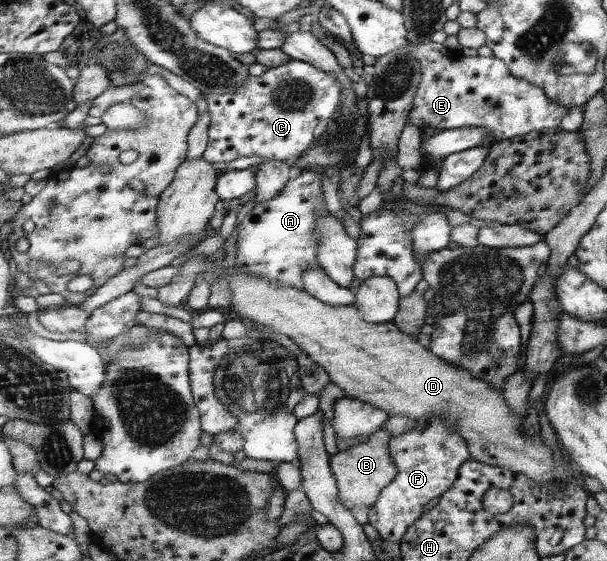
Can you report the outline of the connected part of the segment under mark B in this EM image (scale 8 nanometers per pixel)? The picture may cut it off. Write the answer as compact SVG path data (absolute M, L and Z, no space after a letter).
M385 424L381 425L380 431L368 436L366 443L339 451L329 458L331 472L339 489L339 502L350 511L361 505L372 507L380 499L381 492L397 477L397 466L388 447L392 436L384 429Z

